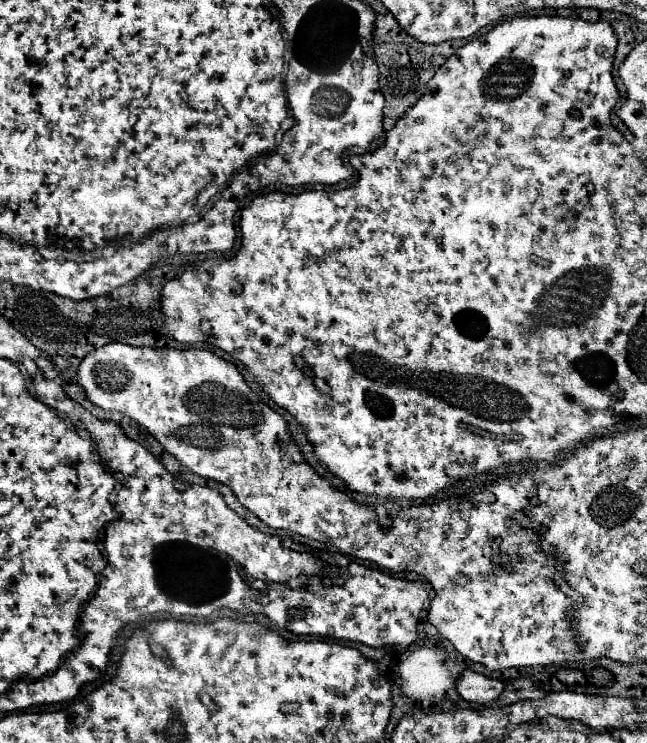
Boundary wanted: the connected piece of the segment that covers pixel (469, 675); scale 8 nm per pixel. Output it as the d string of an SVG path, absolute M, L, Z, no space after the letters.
M464 671L456 683L456 689L462 695L462 699L484 705L500 697L504 683L498 679L490 679L480 673L474 673L474 671Z

